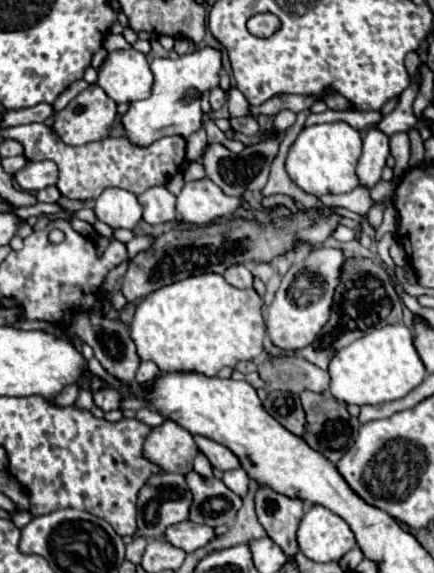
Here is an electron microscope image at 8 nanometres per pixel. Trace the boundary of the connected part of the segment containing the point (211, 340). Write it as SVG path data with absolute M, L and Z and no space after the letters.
M214 272L190 276L166 288L158 288L158 292L152 292L136 306L130 338L136 344L140 360L154 362L162 372L198 372L204 376L216 376L224 366L234 368L240 360L256 360L264 352L262 298L254 288L234 288Z

